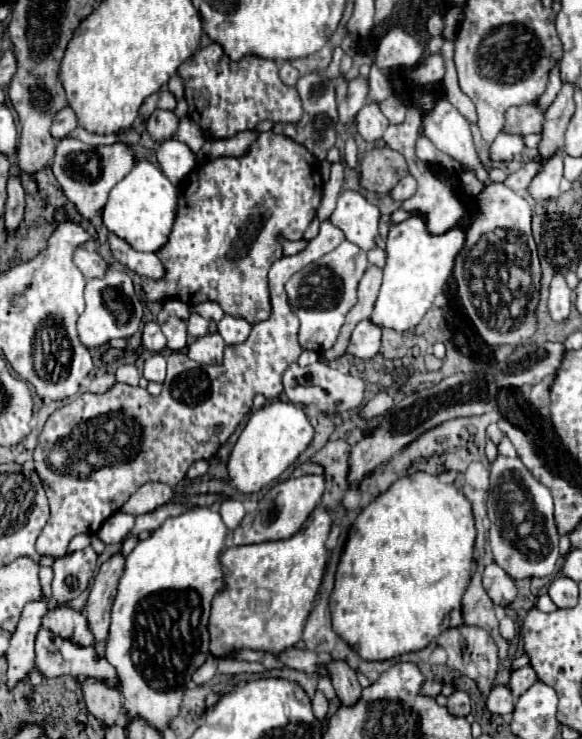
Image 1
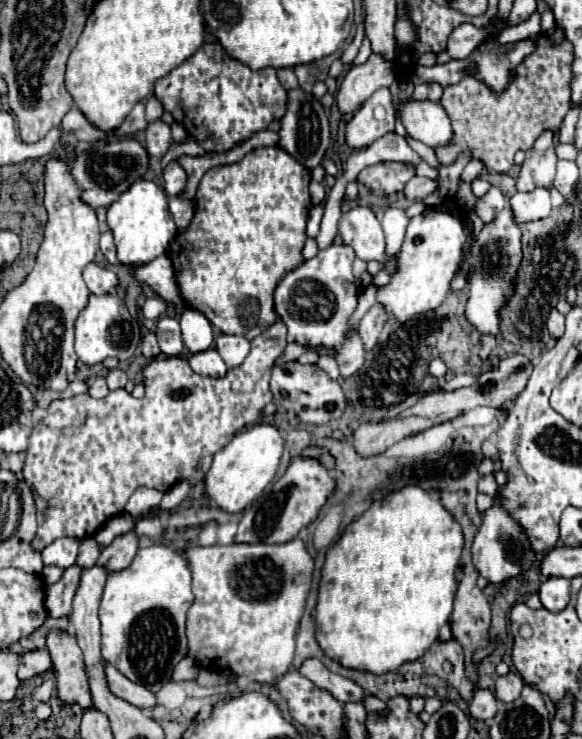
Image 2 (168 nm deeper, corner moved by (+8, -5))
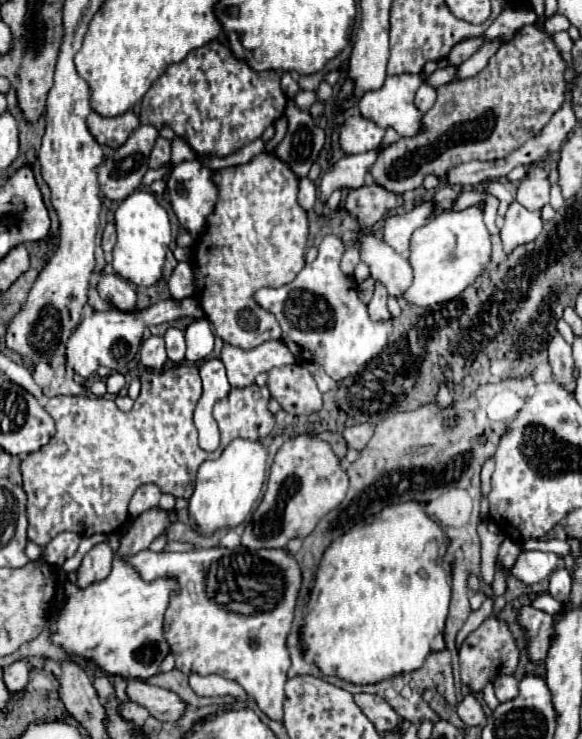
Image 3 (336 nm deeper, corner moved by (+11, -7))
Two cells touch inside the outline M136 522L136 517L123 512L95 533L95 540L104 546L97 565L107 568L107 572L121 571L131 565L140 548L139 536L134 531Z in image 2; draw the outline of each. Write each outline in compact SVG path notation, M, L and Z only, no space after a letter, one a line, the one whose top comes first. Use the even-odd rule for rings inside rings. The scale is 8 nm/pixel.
M123 512L122 515L113 517L101 527L94 535L95 540L102 546L110 545L118 535L123 535L128 531L134 530L136 522L136 517Z
M136 531L118 535L110 545L104 546L97 565L107 568L107 572L121 571L131 565L139 548L139 536Z

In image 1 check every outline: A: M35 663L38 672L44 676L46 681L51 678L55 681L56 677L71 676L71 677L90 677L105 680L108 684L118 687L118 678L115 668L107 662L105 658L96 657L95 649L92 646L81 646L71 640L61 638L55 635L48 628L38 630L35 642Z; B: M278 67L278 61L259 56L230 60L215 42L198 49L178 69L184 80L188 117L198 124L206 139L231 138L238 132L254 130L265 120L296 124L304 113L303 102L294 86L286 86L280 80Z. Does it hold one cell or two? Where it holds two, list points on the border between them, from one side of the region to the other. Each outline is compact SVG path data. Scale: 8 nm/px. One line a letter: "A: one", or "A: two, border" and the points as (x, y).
A: one
B: one

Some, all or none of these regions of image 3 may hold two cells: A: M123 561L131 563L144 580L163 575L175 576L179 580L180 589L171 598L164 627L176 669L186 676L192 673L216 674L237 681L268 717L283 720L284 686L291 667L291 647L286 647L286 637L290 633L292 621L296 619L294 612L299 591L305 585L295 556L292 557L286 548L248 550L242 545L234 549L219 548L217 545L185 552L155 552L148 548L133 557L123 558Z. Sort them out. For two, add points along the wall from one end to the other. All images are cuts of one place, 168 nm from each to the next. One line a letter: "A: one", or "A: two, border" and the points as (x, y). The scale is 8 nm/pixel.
A: one

